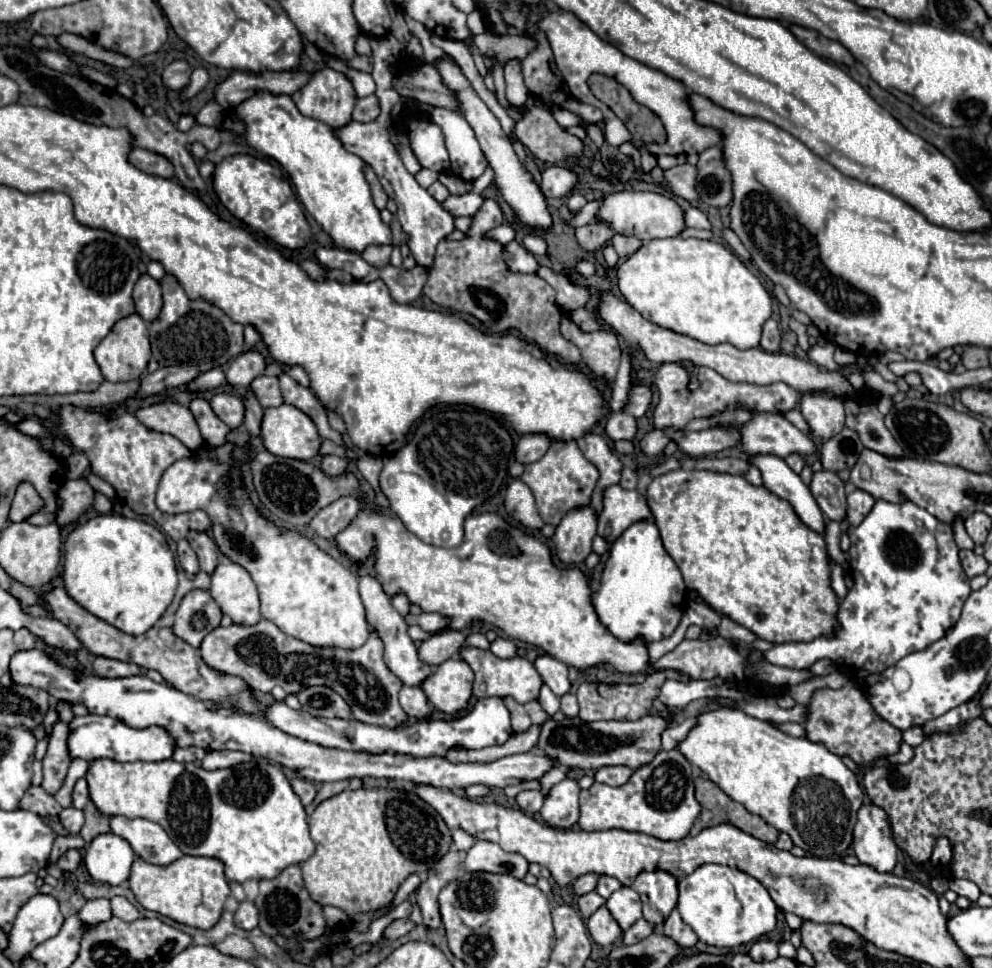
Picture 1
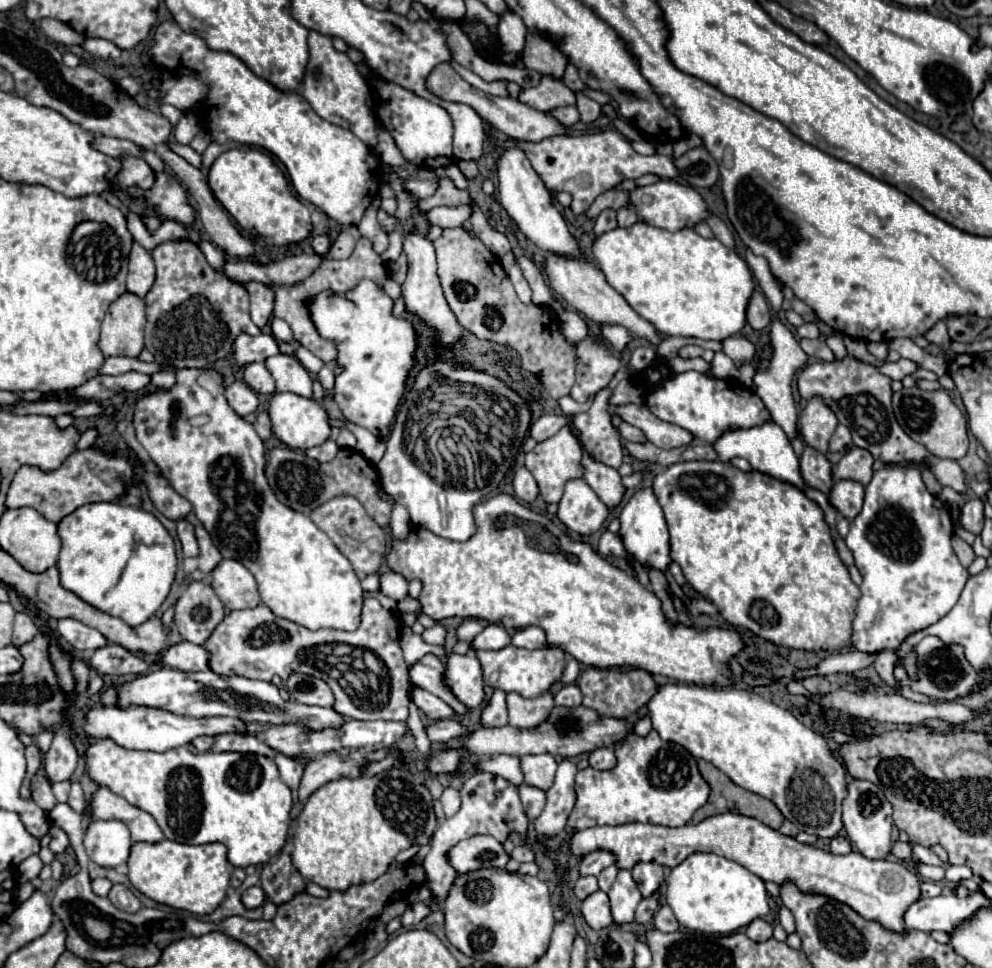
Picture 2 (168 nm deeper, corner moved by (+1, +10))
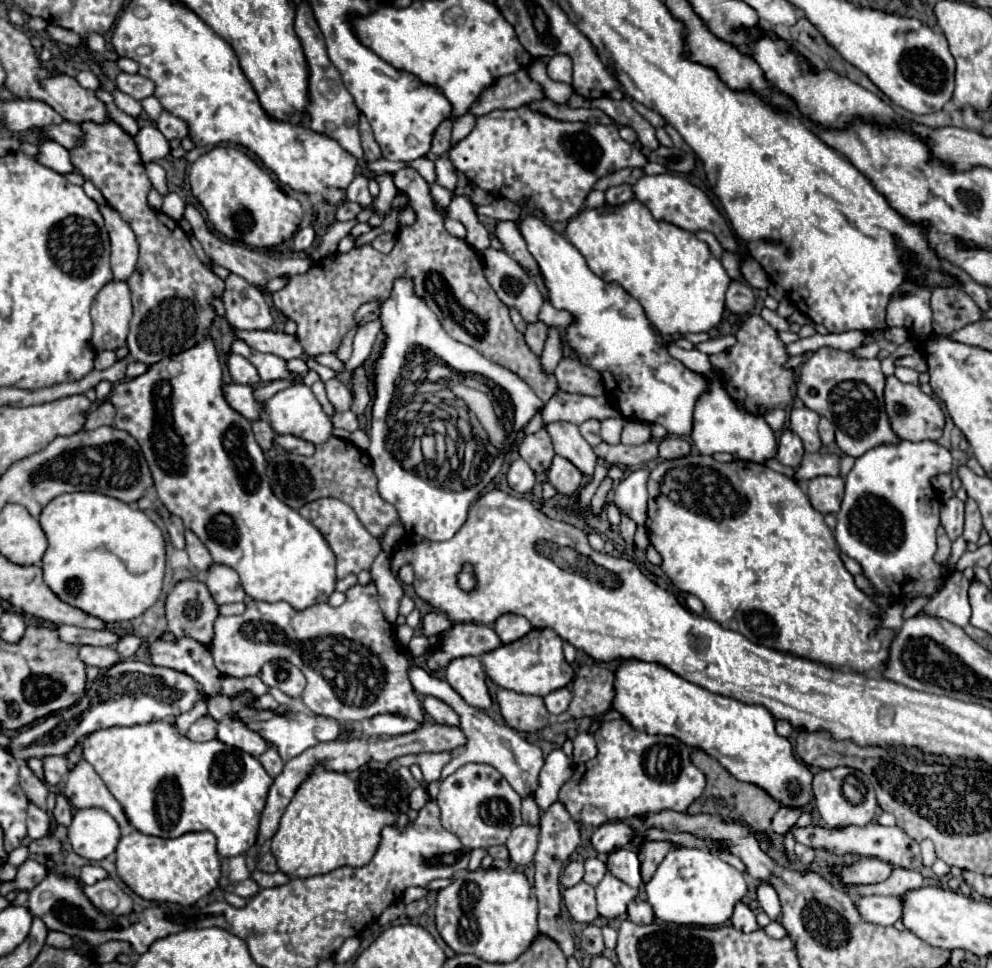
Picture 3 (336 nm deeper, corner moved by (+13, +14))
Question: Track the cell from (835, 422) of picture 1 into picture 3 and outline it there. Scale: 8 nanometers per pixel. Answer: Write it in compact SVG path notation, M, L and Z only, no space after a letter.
M794 408L790 414L790 430L802 438L806 452L818 452L822 446L818 436L818 422L820 416L808 408Z

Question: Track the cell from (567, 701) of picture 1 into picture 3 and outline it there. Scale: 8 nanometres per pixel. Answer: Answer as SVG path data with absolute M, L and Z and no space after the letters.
M560 688L560 690L554 690L544 696L544 704L546 704L548 712L554 716L566 712L570 706L570 700L572 700L572 692L568 688Z

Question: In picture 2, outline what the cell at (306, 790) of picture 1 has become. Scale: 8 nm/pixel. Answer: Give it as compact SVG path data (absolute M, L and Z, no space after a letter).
M276 754L274 758L278 770L280 770L280 776L282 780L288 784L288 788L296 794L298 792L298 784L302 780L302 772L304 772L304 766L292 758L286 758L284 754Z

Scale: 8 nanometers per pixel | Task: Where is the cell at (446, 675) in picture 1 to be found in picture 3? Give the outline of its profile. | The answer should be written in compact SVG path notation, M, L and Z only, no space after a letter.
M464 656L452 660L446 668L448 684L474 708L488 710L492 700L486 688L486 674L482 662L476 656Z

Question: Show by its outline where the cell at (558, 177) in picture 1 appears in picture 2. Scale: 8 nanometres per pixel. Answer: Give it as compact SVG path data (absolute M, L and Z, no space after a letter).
M616 130L582 134L582 136L550 136L540 142L508 138L502 144L502 148L514 148L514 146L526 154L532 168L542 178L548 190L564 190L572 196L570 210L574 216L586 214L586 210L590 208L590 204L596 200L598 194L618 186L624 180L634 180L644 174L656 174L660 178L674 178L678 174L672 158L662 154L642 156Z

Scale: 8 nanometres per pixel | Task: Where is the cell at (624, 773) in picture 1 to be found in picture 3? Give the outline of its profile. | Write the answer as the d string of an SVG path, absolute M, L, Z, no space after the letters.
M582 732L574 738L574 762L580 764L580 762L586 762L586 760L592 760L596 756L596 742L592 738L592 734L588 732Z

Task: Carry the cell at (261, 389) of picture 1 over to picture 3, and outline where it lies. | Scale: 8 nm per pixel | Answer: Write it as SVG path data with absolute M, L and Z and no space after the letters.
M232 354L232 356L228 358L228 370L230 370L232 380L238 382L238 384L248 384L248 386L260 384L258 370L256 370L244 356Z

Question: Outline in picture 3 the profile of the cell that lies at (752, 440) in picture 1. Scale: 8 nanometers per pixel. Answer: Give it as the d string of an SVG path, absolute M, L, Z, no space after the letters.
M536 214L524 216L518 222L518 230L528 244L530 254L540 264L542 278L544 278L544 284L546 284L548 294L550 294L550 302L556 308L564 308L576 316L576 322L566 328L568 344L576 350L578 358L584 364L592 366L594 370L598 370L602 374L606 392L612 400L616 398L616 406L620 408L620 412L626 418L636 418L642 422L646 420L650 424L660 424L670 434L688 438L692 434L692 428L694 428L694 406L698 404L700 396L710 390L708 380L704 380L702 374L688 370L680 360L674 360L668 354L668 348L666 348L666 342L662 340L662 336L646 320L642 306L630 294L626 294L618 284L604 282L602 278L592 274L590 268L586 266L584 256L562 234L554 232L540 216L536 216Z

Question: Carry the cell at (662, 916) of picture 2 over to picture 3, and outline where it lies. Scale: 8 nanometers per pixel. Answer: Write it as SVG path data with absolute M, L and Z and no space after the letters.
M636 900L628 906L628 918L636 924L652 924L654 922L654 910L648 902Z

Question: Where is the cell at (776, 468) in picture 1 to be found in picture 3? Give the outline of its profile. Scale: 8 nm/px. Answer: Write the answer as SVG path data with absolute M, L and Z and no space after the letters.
M708 380L708 382L710 382L710 392L702 396L702 400L698 400L694 412L692 442L698 448L698 452L708 456L714 456L718 452L728 452L736 460L748 460L758 464L766 464L768 460L776 458L778 442L768 422L760 414L750 414L742 406L738 406L738 402L724 388L722 380Z

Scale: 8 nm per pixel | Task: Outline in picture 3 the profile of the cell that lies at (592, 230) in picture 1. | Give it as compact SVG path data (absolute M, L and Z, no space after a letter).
M622 168L618 172L612 172L610 176L604 176L602 180L598 180L598 184L594 184L594 190L606 192L610 186L620 186L620 184L636 184L638 178L642 178L642 170L640 168Z

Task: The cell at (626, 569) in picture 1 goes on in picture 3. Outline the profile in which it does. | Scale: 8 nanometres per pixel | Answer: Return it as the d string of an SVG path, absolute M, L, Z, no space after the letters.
M634 470L614 490L616 508L624 516L630 516L636 524L646 522L646 502L648 502L646 480L648 480L646 470Z

